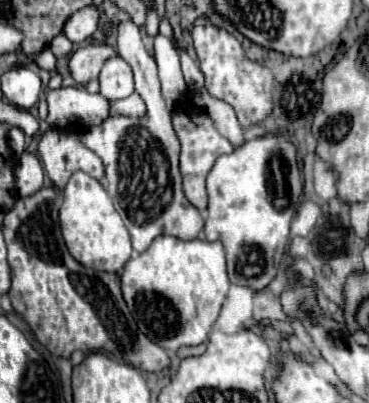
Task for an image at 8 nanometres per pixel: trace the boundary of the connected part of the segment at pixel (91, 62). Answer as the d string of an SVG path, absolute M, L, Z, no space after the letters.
M106 42L91 43L71 53L69 57L70 73L77 83L84 85L92 79L97 79L103 63L115 55L117 55L115 46Z

